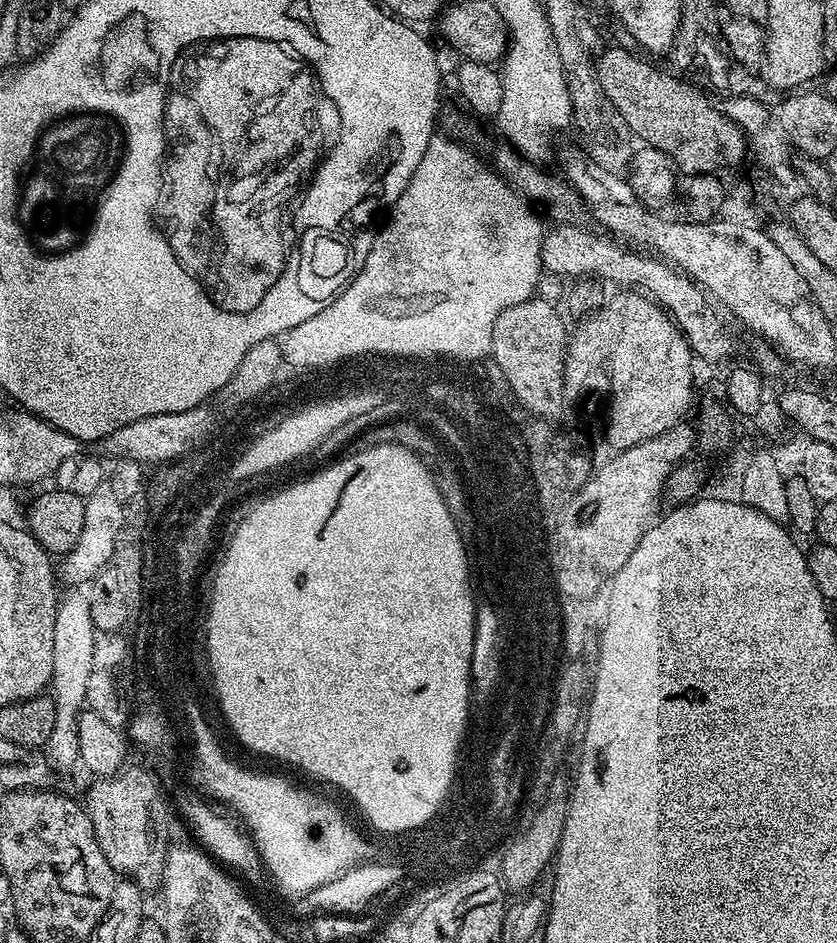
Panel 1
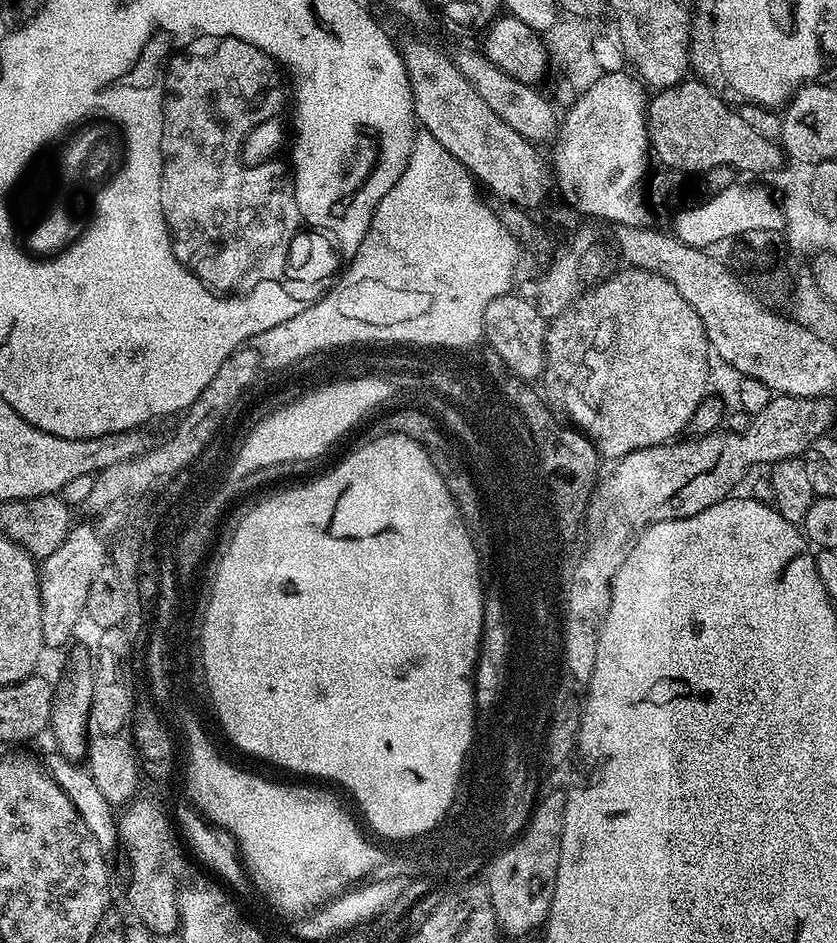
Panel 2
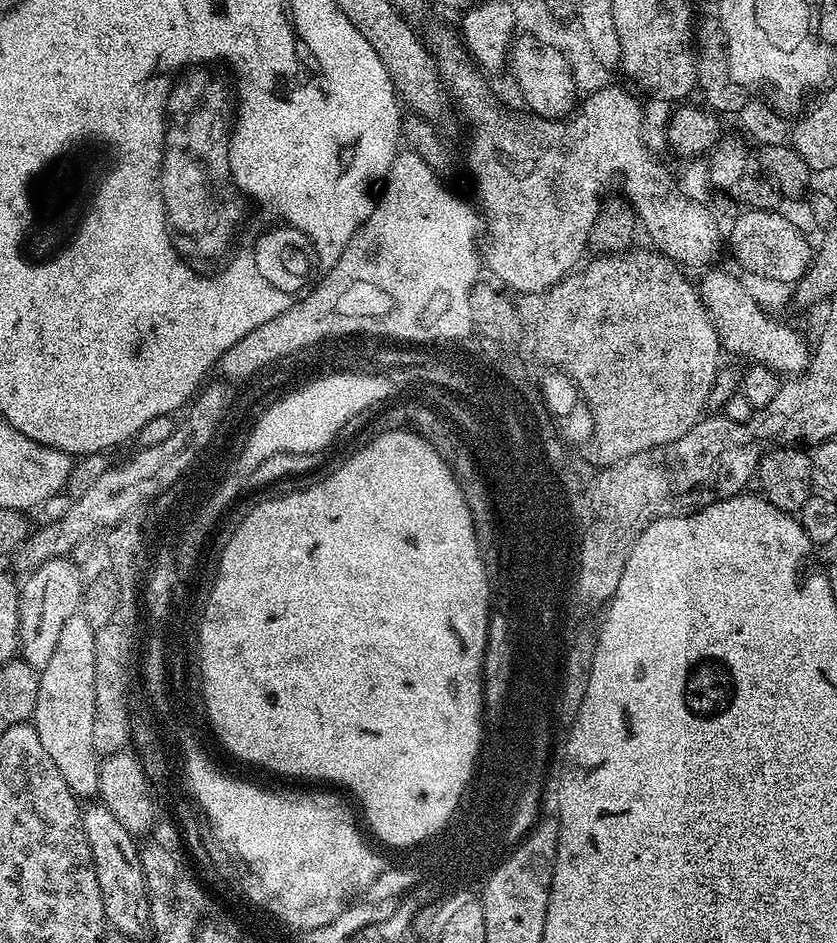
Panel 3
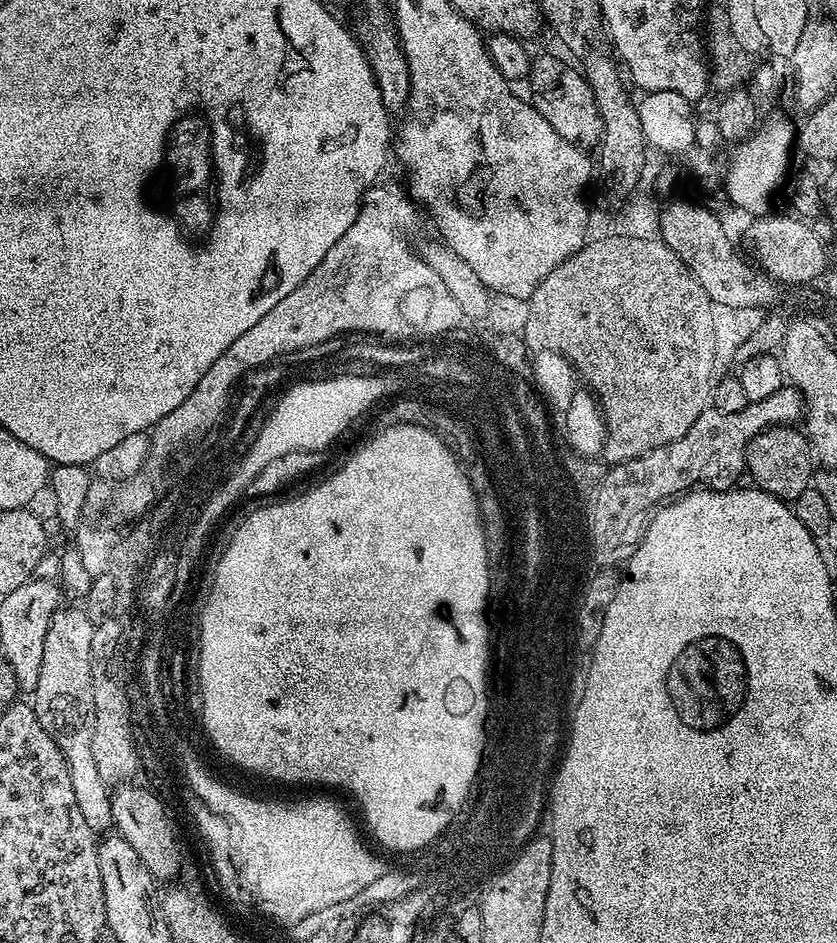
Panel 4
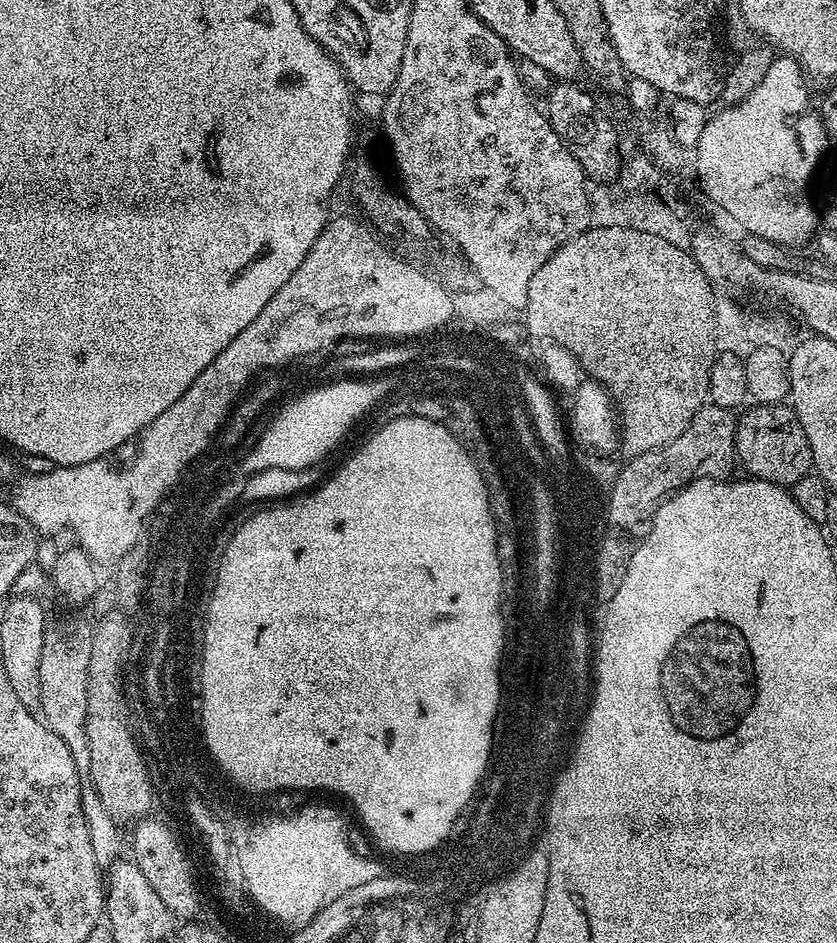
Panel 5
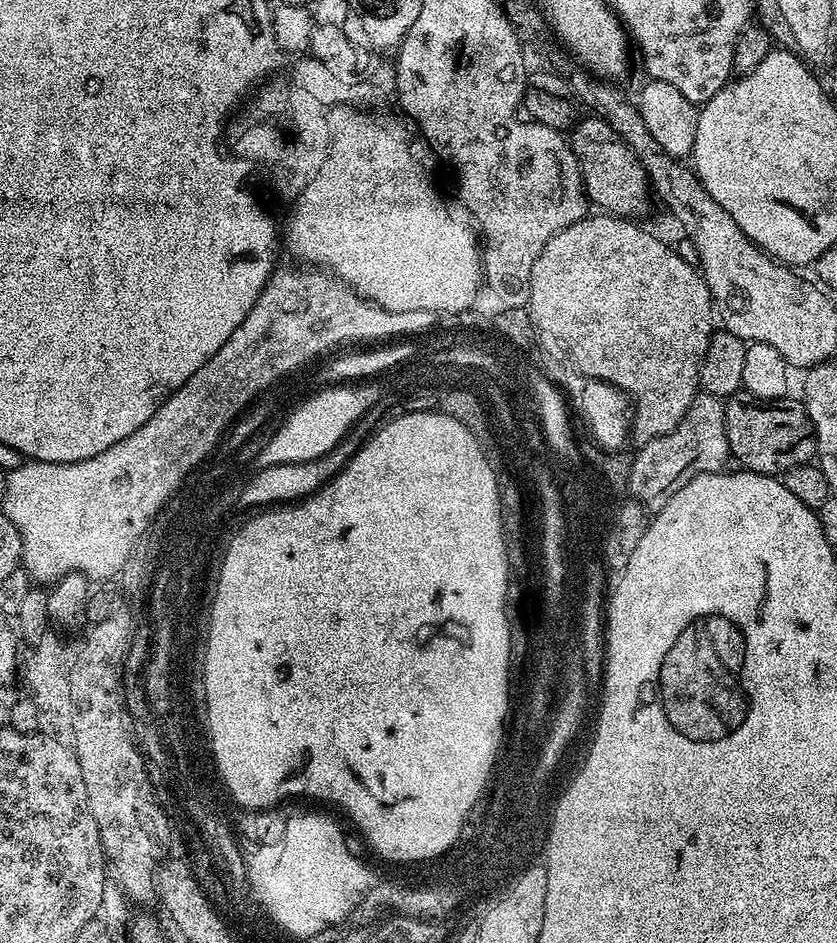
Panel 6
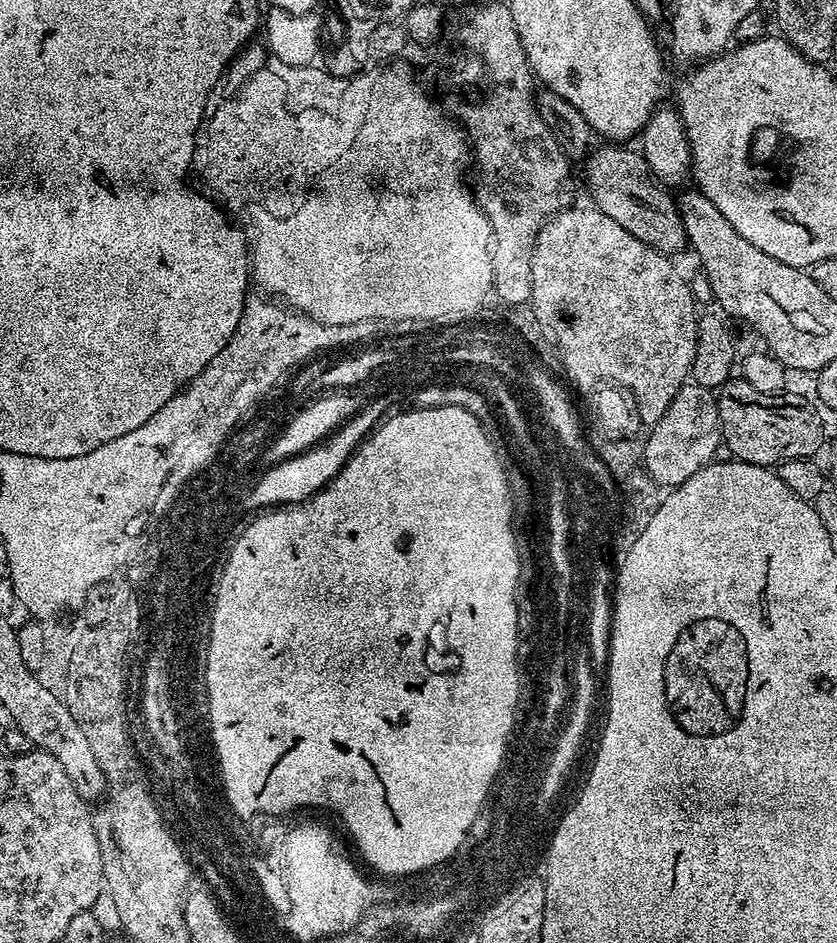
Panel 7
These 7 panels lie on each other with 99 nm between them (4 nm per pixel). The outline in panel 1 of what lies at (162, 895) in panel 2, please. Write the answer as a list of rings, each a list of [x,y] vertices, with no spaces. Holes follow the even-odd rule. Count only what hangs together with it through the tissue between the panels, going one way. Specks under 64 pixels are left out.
[[[125,766],[112,776],[101,776],[91,781],[88,788],[86,811],[94,826],[98,846],[106,854],[106,862],[121,877],[131,878],[145,890],[159,885],[160,874],[168,860],[169,807],[161,801],[156,783],[150,774]]]

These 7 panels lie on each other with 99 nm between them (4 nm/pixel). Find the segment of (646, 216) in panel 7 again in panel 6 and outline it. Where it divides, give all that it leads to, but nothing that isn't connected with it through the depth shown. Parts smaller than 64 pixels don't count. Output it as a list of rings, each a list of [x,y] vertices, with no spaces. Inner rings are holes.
[[[595,114],[577,119],[570,132],[572,153],[580,163],[580,177],[584,179],[584,194],[597,209],[611,214],[617,218],[640,218],[648,208],[648,196],[650,197],[650,185],[644,168],[638,162],[638,158],[626,146],[626,142],[620,140],[620,135],[607,124],[607,122]]]

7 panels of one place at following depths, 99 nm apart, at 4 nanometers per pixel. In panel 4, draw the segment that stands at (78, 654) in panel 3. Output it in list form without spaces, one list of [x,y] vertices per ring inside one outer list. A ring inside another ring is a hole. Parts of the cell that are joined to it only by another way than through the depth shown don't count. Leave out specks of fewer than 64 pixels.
[[[60,606],[52,615],[49,629],[43,643],[42,666],[38,673],[38,682],[30,692],[30,703],[38,722],[42,722],[42,730],[54,738],[58,750],[62,750],[62,758],[66,758],[66,766],[70,774],[70,787],[74,789],[74,799],[78,802],[78,810],[82,818],[86,818],[86,826],[97,834],[104,834],[113,827],[112,822],[112,792],[110,784],[98,774],[97,763],[93,755],[91,738],[94,734],[94,690],[90,674],[91,638],[88,628],[92,625],[87,611],[81,608],[65,608]]]

